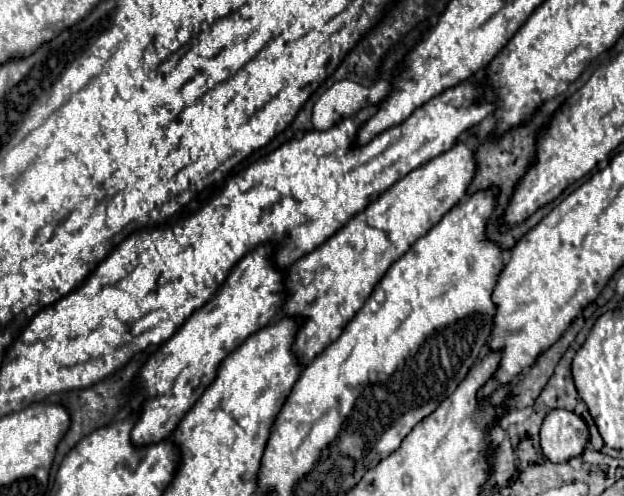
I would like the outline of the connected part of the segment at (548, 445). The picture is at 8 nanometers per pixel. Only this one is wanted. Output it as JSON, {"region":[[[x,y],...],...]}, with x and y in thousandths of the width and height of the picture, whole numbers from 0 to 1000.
{"region":[[[886,825],[867,857],[867,905],[886,933],[928,921],[944,889],[938,849],[909,825]]]}

